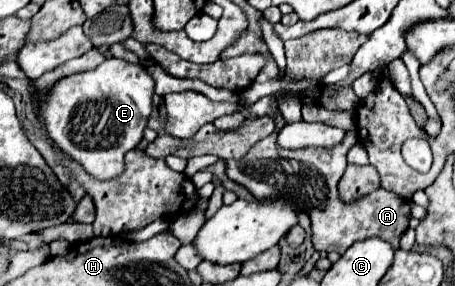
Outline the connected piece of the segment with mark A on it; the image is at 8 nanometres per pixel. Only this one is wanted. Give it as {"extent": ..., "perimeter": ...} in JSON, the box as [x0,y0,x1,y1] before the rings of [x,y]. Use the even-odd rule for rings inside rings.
{"extent":[227,129,413,255],"perimeter":[[[355,129],[347,131],[347,137],[341,145],[331,149],[279,149],[275,145],[275,133],[269,139],[257,141],[247,157],[239,161],[227,161],[227,175],[245,185],[257,199],[287,199],[299,211],[307,211],[311,219],[313,231],[313,247],[317,251],[337,251],[343,255],[347,247],[355,241],[363,241],[367,237],[379,237],[389,241],[395,249],[399,247],[401,235],[407,231],[411,221],[411,205],[413,199],[401,197],[387,189],[377,189],[357,201],[345,203],[341,201],[338,191],[338,180],[347,166],[347,153],[357,142]]]}

